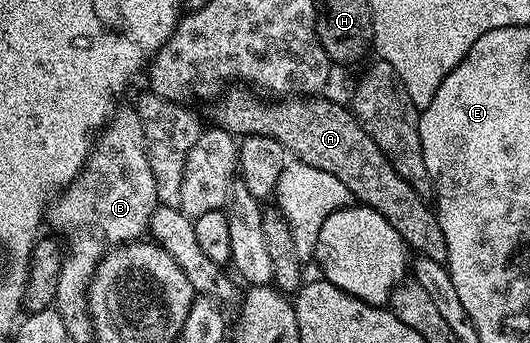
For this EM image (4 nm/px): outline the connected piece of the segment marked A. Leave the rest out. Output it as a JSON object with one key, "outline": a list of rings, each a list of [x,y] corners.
{"outline":[[[234,86],[223,91],[217,100],[213,101],[214,120],[213,127],[228,130],[235,138],[244,136],[271,136],[276,138],[285,146],[287,153],[297,163],[316,166],[316,170],[324,170],[344,182],[346,189],[350,191],[351,197],[359,205],[376,210],[392,222],[392,230],[400,234],[400,238],[406,240],[407,245],[418,256],[427,256],[439,262],[445,261],[448,254],[448,242],[444,242],[444,230],[440,230],[438,213],[433,207],[426,205],[427,197],[421,192],[417,192],[413,186],[388,162],[388,158],[372,142],[370,135],[362,129],[362,124],[354,117],[353,111],[342,104],[337,104],[334,100],[325,100],[325,95],[315,94],[305,98],[274,98],[257,100],[255,93],[246,86]]]}

